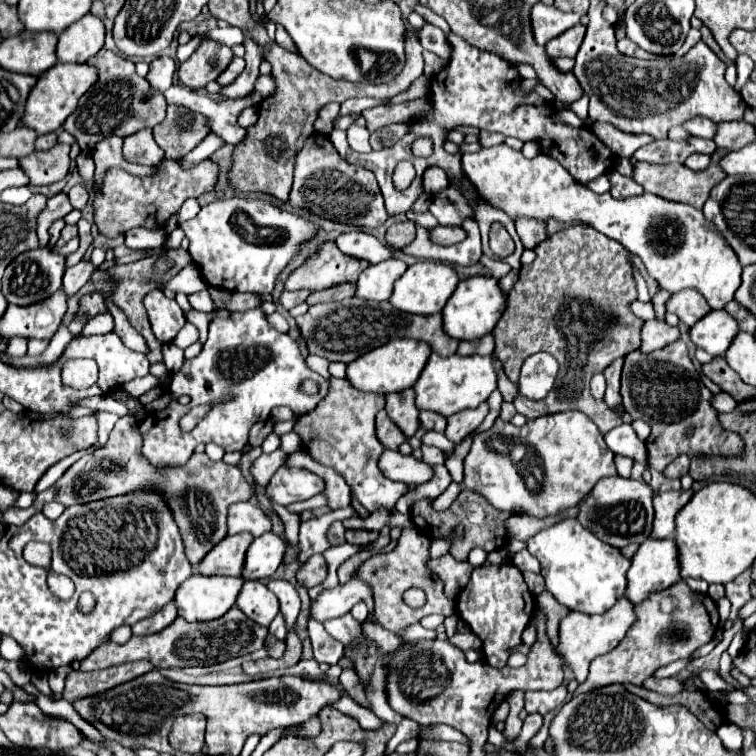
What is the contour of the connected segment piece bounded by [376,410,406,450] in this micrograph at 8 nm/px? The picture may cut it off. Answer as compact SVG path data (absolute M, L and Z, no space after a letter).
M380 410L376 416L376 436L378 436L380 444L386 446L388 450L398 450L398 446L402 442L406 442L404 434L386 416L386 410Z

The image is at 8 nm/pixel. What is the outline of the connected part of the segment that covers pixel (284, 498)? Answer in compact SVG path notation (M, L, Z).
M280 468L268 482L266 496L274 504L288 506L292 502L308 500L308 498L320 494L322 488L324 488L324 482L308 470Z

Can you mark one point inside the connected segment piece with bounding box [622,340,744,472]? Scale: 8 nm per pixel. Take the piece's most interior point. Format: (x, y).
(663, 388)

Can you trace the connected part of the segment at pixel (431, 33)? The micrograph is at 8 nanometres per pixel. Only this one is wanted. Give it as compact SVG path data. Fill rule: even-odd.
M426 24L422 30L420 30L420 42L424 46L424 50L430 50L434 54L438 54L442 60L448 60L450 58L450 52L452 52L452 46L448 46L448 40L446 40L446 34L432 26L432 24Z

